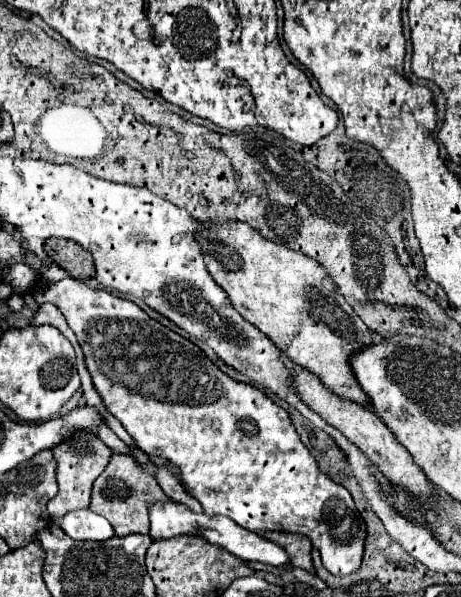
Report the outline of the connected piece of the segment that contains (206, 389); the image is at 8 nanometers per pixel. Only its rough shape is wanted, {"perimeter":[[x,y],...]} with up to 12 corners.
{"perimeter":[[36,289],[206,515],[352,573],[364,519],[288,413],[136,303]]}

